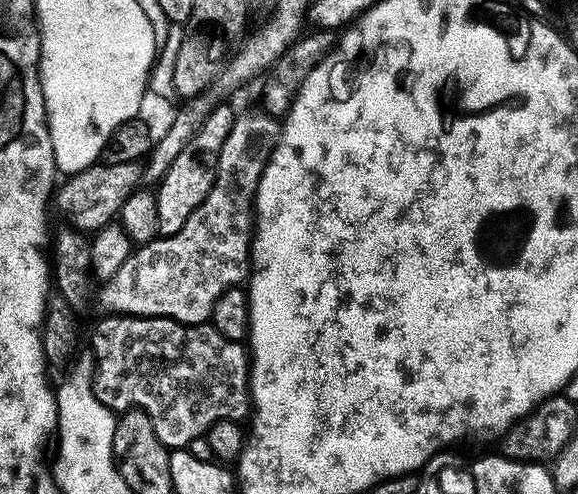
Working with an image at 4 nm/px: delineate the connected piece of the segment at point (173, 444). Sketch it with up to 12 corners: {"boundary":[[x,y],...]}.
{"boundary":[[106,315],[90,386],[171,451],[251,416],[250,357],[213,324]]}

